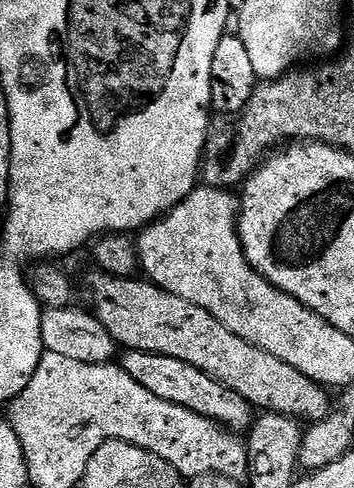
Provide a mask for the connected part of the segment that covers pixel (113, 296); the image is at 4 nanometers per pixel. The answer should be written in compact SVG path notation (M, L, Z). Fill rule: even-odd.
M92 271L89 275L88 293L92 296L91 312L102 323L102 327L110 331L117 346L125 350L137 349L147 353L166 355L170 359L182 359L182 363L190 363L190 367L198 367L198 371L210 375L210 379L218 379L222 387L230 387L230 391L242 395L242 399L246 399L256 411L281 413L304 423L321 421L322 418L328 416L330 393L325 386L302 375L298 367L290 367L290 363L282 363L282 359L270 355L270 351L262 351L246 343L246 339L238 339L238 335L234 335L234 331L229 331L227 327L222 327L222 323L218 323L218 319L210 315L210 311L194 303L186 303L186 299L178 299L178 295L170 295L165 289L159 289L147 279L112 277L108 273L99 271Z

